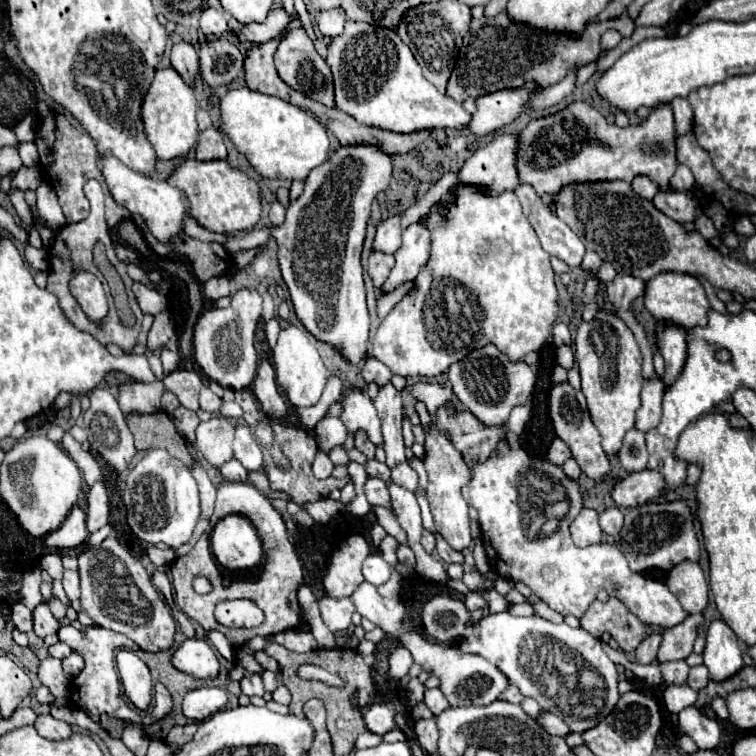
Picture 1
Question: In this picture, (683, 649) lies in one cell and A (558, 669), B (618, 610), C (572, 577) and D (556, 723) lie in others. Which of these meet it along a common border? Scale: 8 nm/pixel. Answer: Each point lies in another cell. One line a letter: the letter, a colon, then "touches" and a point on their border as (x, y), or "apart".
A: apart
B: apart
C: touches (677, 624)
D: apart

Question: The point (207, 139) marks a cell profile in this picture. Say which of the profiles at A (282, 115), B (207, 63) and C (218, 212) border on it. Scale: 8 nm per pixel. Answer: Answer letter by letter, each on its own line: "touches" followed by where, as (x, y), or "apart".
A: touches (222, 133)
B: apart
C: touches (207, 160)

